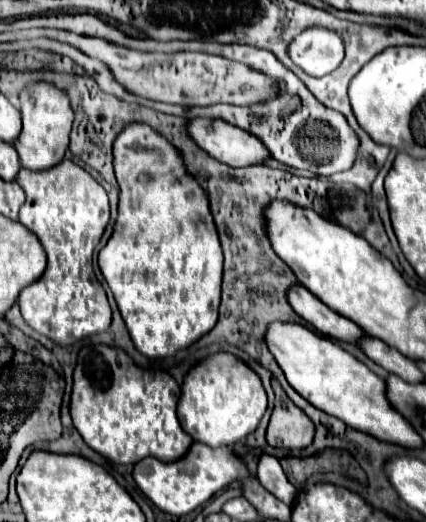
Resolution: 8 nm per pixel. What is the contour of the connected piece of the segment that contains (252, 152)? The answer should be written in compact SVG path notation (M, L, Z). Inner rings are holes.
M191 119L187 133L199 149L231 167L257 165L269 157L255 135L223 119Z

